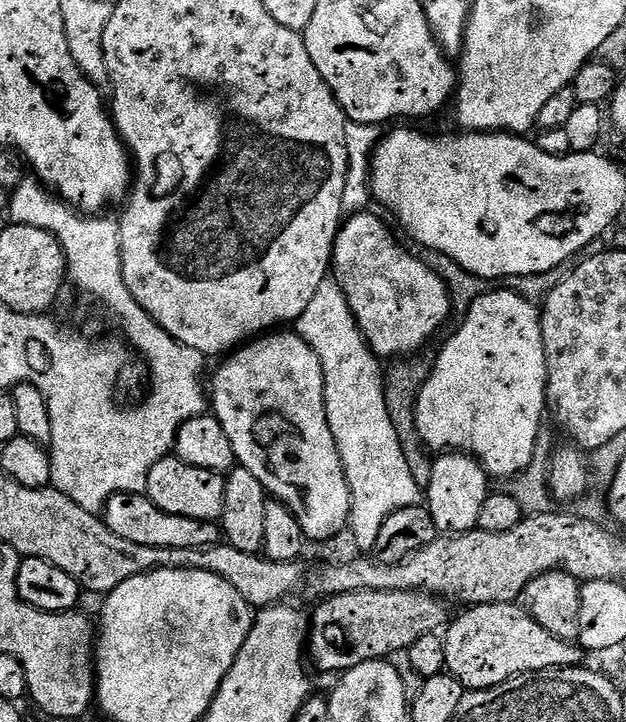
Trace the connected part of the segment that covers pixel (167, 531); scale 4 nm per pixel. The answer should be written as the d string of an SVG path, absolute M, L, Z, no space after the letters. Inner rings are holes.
M119 492L114 494L102 509L102 519L114 534L127 538L129 542L138 542L138 546L155 548L173 548L190 550L191 548L209 548L221 543L222 529L219 523L198 518L182 518L178 514L166 514L150 502L147 495Z

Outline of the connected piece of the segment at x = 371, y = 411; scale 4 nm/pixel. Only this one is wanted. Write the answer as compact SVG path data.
M331 278L322 282L310 306L306 306L294 321L294 331L316 351L322 362L326 418L350 486L352 509L348 515L348 528L353 542L364 551L361 553L371 553L374 542L378 542L382 522L386 522L394 510L409 508L422 500L422 491L414 482L410 462L386 410L383 393L385 369L381 357L375 356L372 347L364 341L346 302L346 294L342 294Z

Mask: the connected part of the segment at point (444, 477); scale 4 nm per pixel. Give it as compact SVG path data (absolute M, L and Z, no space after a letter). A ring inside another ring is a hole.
M448 450L437 456L432 460L430 484L426 491L426 507L434 518L437 533L459 534L473 531L478 525L483 504L490 495L490 477L479 460L466 452Z

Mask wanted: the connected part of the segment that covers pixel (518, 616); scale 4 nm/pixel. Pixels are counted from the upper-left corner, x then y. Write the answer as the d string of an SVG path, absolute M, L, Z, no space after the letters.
M492 603L473 605L456 622L447 627L444 637L446 646L447 671L455 677L465 689L480 691L493 688L502 682L512 680L526 673L544 672L546 669L579 667L585 651L573 641L556 638L548 630L544 630L538 622L530 618L527 611L517 603Z

